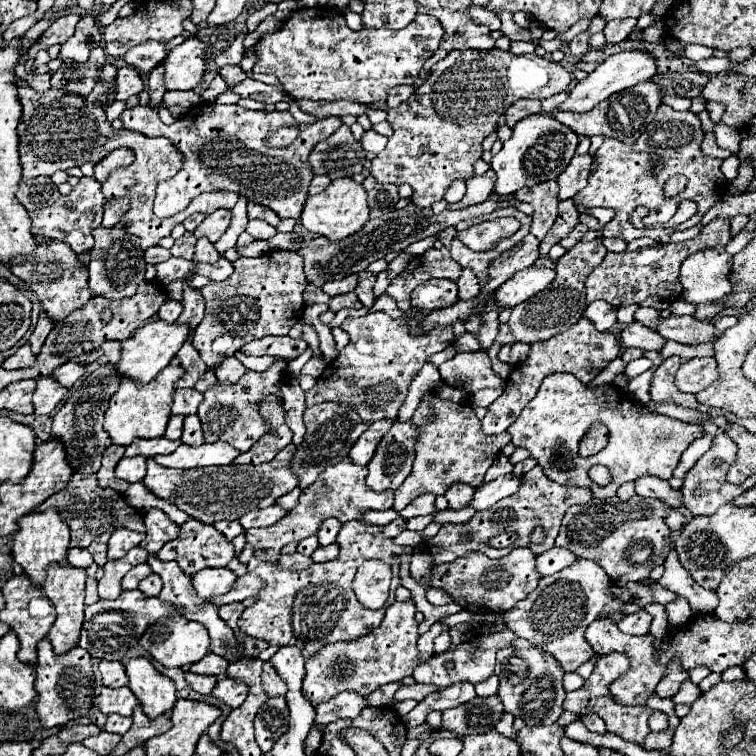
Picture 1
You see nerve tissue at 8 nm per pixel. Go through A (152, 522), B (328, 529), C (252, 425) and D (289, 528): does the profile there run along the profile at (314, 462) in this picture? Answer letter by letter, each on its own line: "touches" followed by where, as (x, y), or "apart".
A: apart
B: apart
C: apart
D: touches (323, 471)

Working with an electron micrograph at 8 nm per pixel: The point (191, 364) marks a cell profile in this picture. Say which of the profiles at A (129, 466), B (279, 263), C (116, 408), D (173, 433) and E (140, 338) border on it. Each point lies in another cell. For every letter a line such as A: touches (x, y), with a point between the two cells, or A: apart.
A: apart
B: touches (199, 353)
C: touches (182, 375)
D: apart
E: touches (181, 346)

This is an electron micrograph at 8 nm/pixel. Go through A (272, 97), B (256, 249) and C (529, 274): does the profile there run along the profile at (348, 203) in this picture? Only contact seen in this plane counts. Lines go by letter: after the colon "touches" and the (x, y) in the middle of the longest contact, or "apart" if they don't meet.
A: apart
B: apart
C: apart

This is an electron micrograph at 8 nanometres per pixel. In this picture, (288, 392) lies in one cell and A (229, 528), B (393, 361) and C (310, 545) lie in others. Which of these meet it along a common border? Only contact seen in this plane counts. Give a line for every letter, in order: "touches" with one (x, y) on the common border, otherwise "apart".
A: apart
B: touches (304, 399)
C: apart

